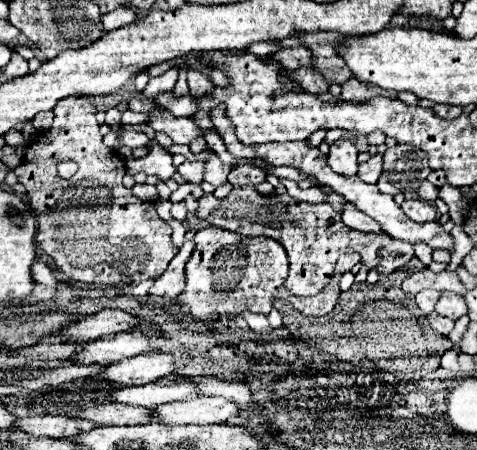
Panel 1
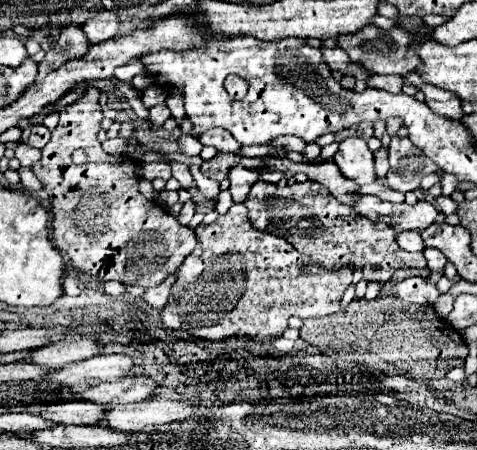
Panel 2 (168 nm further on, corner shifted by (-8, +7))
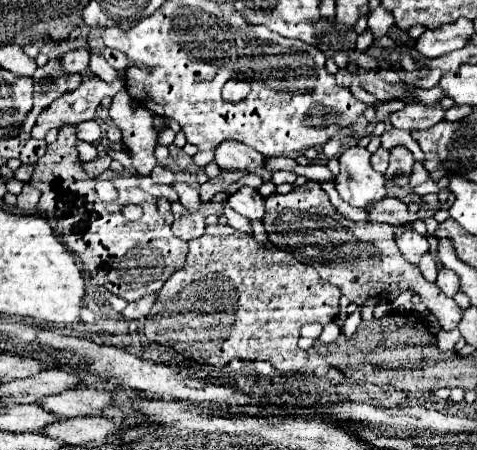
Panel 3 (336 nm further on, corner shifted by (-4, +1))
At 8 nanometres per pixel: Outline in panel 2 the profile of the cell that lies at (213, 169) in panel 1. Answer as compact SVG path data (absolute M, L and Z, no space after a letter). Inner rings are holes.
M236 165L236 167L230 169L228 181L230 181L230 193L232 193L234 203L240 203L240 201L246 199L246 195L248 195L248 191L250 191L252 183L256 183L258 177L260 177L260 175L258 175L256 171L252 173L250 169L246 169L246 167L242 167L242 165Z

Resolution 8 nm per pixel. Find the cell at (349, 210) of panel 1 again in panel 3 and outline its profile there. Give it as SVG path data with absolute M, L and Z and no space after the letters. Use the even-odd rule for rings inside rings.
M430 253L422 255L422 259L420 259L420 271L422 271L424 279L428 279L430 283L434 283L434 281L436 281L438 269L436 269L436 265L434 265L434 261L432 261L432 257L430 257Z

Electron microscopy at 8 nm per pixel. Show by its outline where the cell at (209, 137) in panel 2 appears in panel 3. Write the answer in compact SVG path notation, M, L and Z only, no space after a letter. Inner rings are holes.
M224 141L216 147L216 163L220 165L220 169L226 169L226 171L238 169L244 173L258 175L264 183L272 181L272 171L266 169L264 155L236 141Z

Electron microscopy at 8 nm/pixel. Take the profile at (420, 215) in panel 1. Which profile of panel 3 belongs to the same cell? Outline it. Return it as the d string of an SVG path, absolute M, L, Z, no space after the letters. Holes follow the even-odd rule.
M394 225L396 243L400 247L400 253L408 263L418 267L418 261L424 253L428 253L428 239L416 231L410 229L410 225Z

